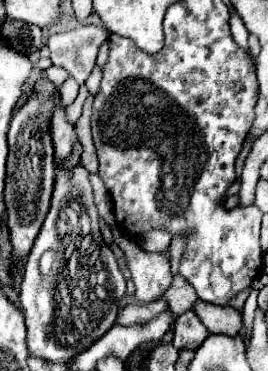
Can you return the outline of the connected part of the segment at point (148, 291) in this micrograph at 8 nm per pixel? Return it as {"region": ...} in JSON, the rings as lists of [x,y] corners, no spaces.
{"region":[[[116,229],[114,231],[114,241],[126,253],[128,269],[130,269],[132,281],[136,285],[134,297],[140,305],[146,305],[146,303],[152,303],[152,301],[160,299],[172,283],[168,255],[166,253],[162,253],[162,255],[146,253],[126,235],[128,233],[122,233],[122,231]]]}

